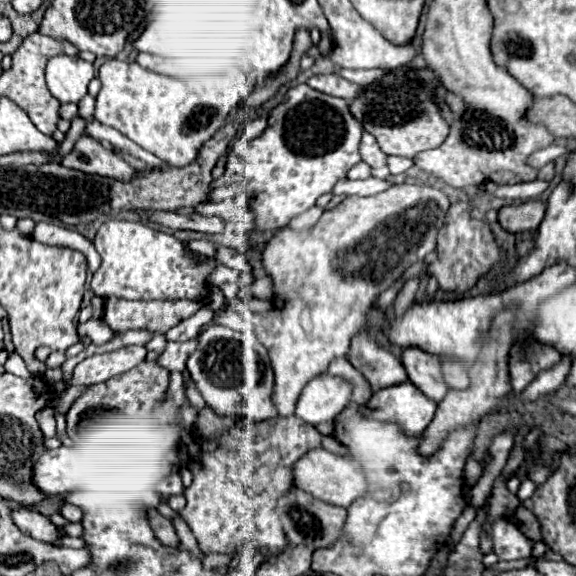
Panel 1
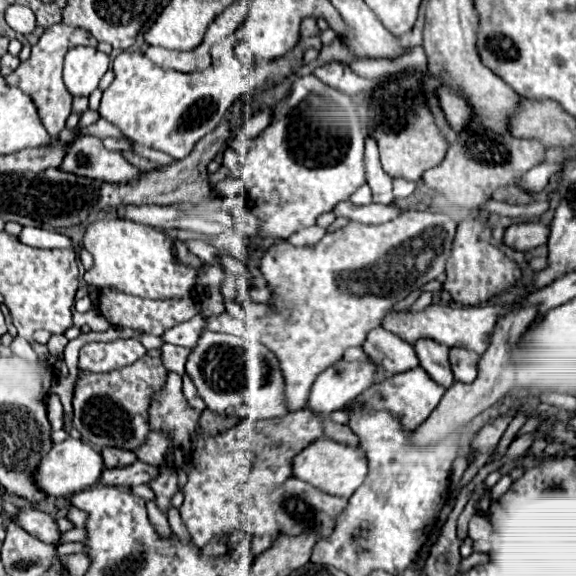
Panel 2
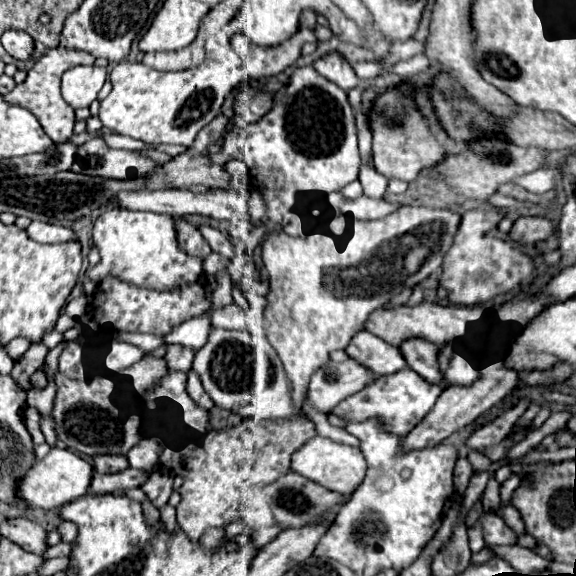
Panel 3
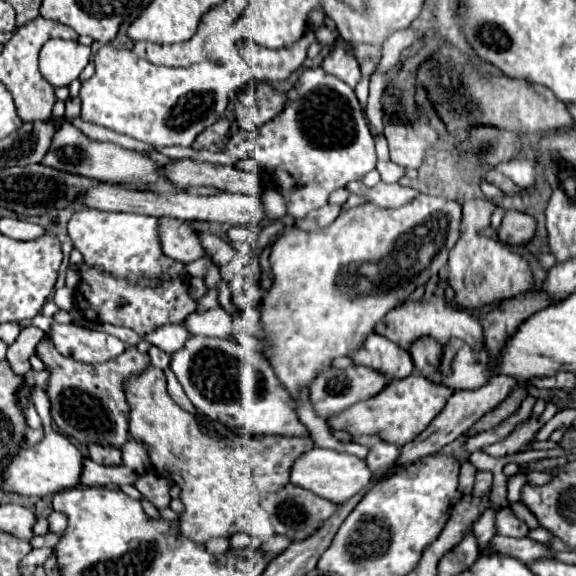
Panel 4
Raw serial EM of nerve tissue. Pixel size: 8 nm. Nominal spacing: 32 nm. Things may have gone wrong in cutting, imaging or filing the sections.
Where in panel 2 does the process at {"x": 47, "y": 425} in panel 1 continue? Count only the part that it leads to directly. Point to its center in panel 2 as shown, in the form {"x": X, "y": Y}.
{"x": 55, "y": 411}

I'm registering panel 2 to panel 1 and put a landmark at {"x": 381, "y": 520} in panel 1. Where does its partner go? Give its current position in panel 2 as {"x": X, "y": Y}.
{"x": 379, "y": 512}

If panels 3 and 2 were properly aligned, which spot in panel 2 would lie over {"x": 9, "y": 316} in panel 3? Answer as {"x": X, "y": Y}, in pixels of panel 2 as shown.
{"x": 22, "y": 313}

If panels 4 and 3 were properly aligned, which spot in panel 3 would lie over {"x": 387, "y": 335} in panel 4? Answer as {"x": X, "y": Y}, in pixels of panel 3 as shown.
{"x": 373, "y": 331}

